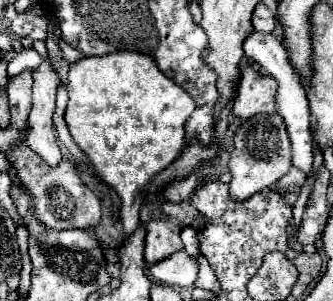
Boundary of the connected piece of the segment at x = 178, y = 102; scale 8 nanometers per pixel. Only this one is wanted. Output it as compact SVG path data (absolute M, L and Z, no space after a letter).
M113 52L107 56L87 56L71 64L69 70L69 104L65 110L65 122L77 146L89 158L95 174L119 194L121 220L125 232L133 232L139 226L139 208L143 204L143 190L155 174L165 170L177 160L185 146L185 122L195 110L193 98L169 80L153 62L153 58L137 52Z

